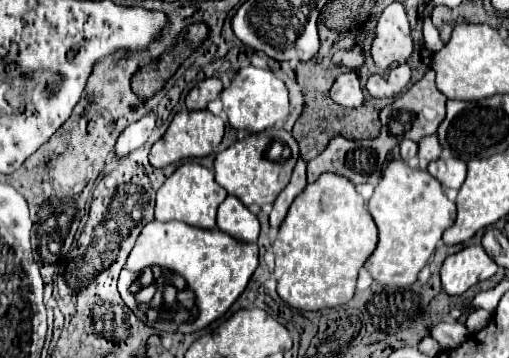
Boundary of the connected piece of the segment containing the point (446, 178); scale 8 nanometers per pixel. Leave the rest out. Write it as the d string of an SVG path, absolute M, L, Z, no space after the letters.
M437 159L433 163L429 163L427 171L443 185L443 187L453 187L459 189L465 181L467 175L467 165L461 159Z

